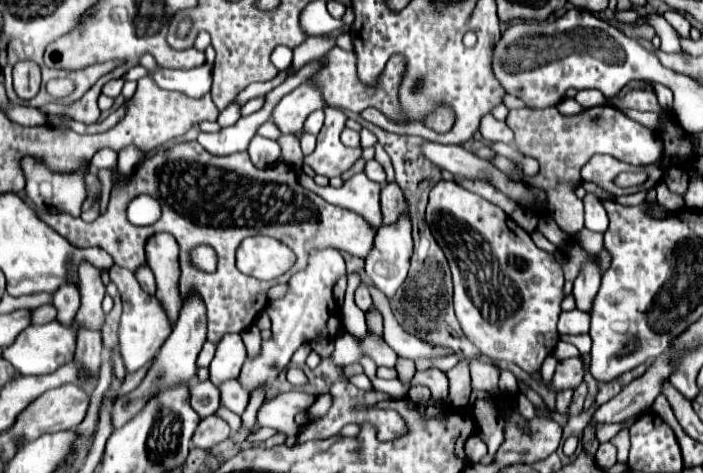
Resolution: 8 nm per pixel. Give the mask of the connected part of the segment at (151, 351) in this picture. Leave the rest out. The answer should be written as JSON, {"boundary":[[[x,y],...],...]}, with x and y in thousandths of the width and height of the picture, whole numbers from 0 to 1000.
{"boundary":[[[159,562],[154,575],[156,575],[156,592],[171,613],[174,647],[176,647],[171,693],[168,693],[168,732],[171,732],[176,774],[182,774],[182,778],[185,774],[208,774],[211,765],[216,765],[216,757],[225,748],[228,732],[239,715],[242,681],[236,672],[233,655],[228,651],[222,626],[211,626],[205,613],[199,613],[199,600],[193,596],[193,588],[185,571],[176,571],[171,562]]]}

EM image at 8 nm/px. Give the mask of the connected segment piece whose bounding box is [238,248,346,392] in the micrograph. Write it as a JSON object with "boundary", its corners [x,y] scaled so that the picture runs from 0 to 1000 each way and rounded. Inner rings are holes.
{"boundary":[[[461,524],[461,529],[444,529],[438,558],[432,571],[421,575],[410,596],[410,617],[404,630],[390,634],[378,647],[381,668],[387,668],[387,715],[373,719],[370,744],[364,753],[350,753],[350,765],[344,774],[344,786],[339,795],[339,808],[347,816],[347,825],[358,829],[361,820],[373,816],[376,808],[387,808],[413,765],[415,748],[430,732],[450,719],[450,698],[444,693],[444,681],[469,681],[469,715],[478,715],[484,706],[484,668],[481,647],[472,630],[472,609],[481,592],[481,584],[492,579],[489,545],[478,524]]]}

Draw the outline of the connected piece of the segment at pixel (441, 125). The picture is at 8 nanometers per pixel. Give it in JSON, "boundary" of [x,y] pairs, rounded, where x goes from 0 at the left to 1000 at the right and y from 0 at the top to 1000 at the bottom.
{"boundary":[[[623,220],[612,241],[603,245],[603,266],[620,279],[637,279],[646,266],[646,233],[634,220]]]}

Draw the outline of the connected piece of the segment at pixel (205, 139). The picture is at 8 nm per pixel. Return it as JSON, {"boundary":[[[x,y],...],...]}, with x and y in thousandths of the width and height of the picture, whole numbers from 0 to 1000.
{"boundary":[[[435,135],[424,156],[407,165],[395,186],[390,186],[387,195],[378,199],[378,211],[376,211],[376,224],[350,245],[350,249],[341,249],[333,266],[324,266],[324,271],[316,271],[313,279],[307,283],[290,283],[284,279],[282,288],[282,300],[299,321],[299,326],[307,326],[307,330],[324,330],[324,326],[336,326],[336,321],[347,321],[353,317],[353,304],[356,296],[361,292],[364,283],[364,271],[370,262],[376,262],[378,254],[384,254],[384,241],[393,224],[393,216],[398,216],[398,207],[410,195],[415,195],[418,186],[424,186],[430,173],[435,173],[441,165],[441,156],[447,156],[452,144],[452,135]]]}

